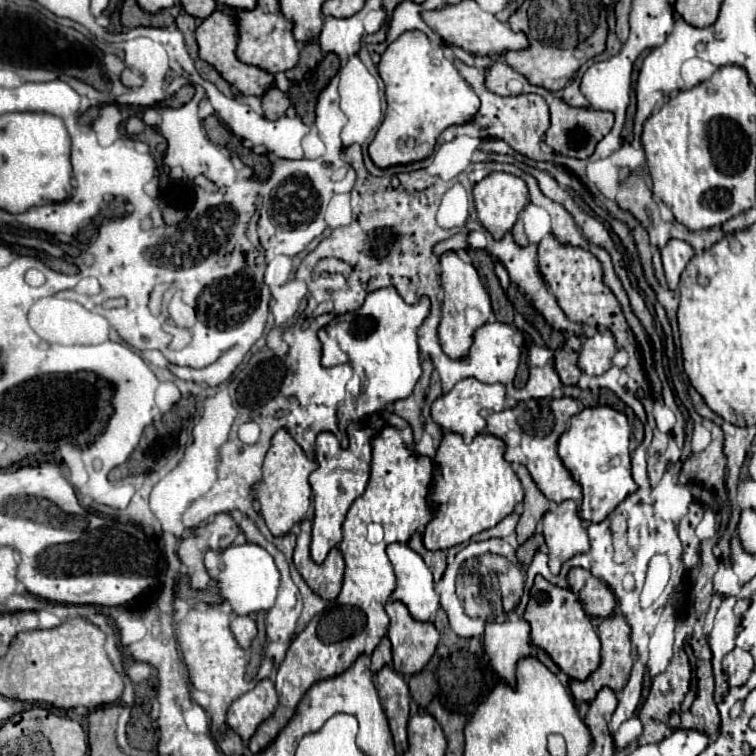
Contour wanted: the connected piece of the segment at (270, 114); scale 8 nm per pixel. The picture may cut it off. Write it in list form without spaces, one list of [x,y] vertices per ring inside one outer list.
[[[270,87],[262,97],[262,107],[264,107],[264,117],[270,121],[276,121],[282,115],[286,115],[290,107],[290,99],[278,87]]]

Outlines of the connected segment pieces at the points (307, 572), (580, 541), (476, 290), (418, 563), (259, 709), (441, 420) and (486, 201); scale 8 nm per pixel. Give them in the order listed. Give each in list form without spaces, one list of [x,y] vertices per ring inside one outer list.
[[[302,521],[298,543],[294,549],[294,565],[308,587],[322,599],[332,601],[338,597],[344,579],[344,559],[338,549],[332,549],[322,565],[316,565],[310,557],[310,521]]]
[[[564,501],[542,517],[542,535],[546,539],[550,571],[560,573],[562,565],[574,555],[590,551],[590,539],[578,517],[578,505]]]
[[[444,253],[440,259],[442,267],[442,289],[444,289],[444,301],[442,301],[442,321],[438,327],[438,337],[444,353],[450,359],[464,359],[470,353],[470,347],[474,343],[476,331],[486,325],[494,322],[492,317],[492,305],[490,305],[490,295],[484,289],[478,271],[474,269],[472,263],[466,263],[458,257],[458,253]]]
[[[392,543],[386,553],[396,573],[396,589],[390,601],[404,603],[416,621],[430,621],[440,609],[440,597],[434,591],[428,565],[406,543]]]
[[[262,679],[254,689],[240,695],[228,709],[226,723],[238,733],[244,741],[248,741],[256,727],[266,721],[278,705],[278,697],[274,691],[274,683],[270,679]]]
[[[462,379],[460,383],[454,385],[454,389],[442,397],[438,397],[432,403],[432,419],[434,423],[438,423],[444,431],[448,433],[458,433],[462,435],[462,439],[466,443],[470,443],[476,435],[480,435],[486,427],[486,421],[480,417],[482,409],[488,411],[502,411],[504,409],[504,385],[488,385],[488,383],[480,383],[478,379]]]
[[[490,173],[476,183],[474,201],[480,223],[500,241],[516,223],[518,213],[528,205],[528,187],[516,175]]]

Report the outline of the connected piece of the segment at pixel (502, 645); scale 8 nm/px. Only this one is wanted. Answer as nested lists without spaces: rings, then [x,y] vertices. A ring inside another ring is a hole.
[[[528,568],[526,574],[524,593],[519,605],[516,607],[518,621],[512,621],[512,623],[508,623],[508,621],[506,623],[490,623],[490,625],[486,625],[486,631],[484,631],[484,649],[490,655],[490,665],[494,667],[494,671],[501,677],[501,680],[508,683],[512,689],[516,689],[514,685],[516,685],[516,665],[518,665],[518,661],[524,659],[524,657],[536,657],[534,655],[534,647],[532,647],[532,637],[530,637],[530,625],[523,619],[524,610],[530,600],[530,590],[534,584],[534,581],[532,581],[528,585]]]

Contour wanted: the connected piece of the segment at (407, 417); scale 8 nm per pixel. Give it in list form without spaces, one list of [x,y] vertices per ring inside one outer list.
[[[422,357],[422,377],[414,389],[414,393],[406,399],[406,401],[396,401],[394,403],[394,413],[398,417],[402,417],[404,421],[410,423],[412,427],[412,435],[414,435],[414,441],[418,443],[420,435],[422,435],[422,423],[420,423],[420,407],[422,407],[422,401],[424,401],[424,395],[426,395],[426,389],[428,389],[428,381],[430,381],[430,373],[434,371],[432,367],[432,361],[428,357]]]

